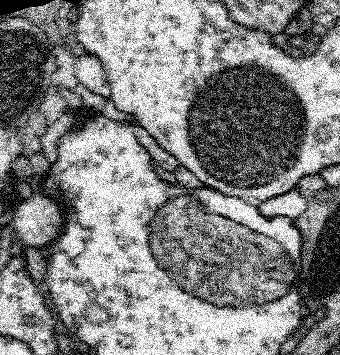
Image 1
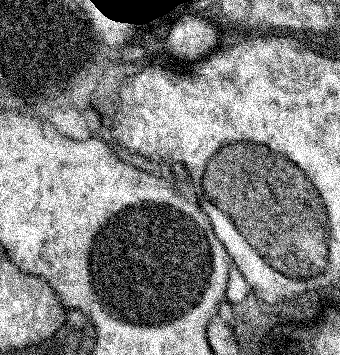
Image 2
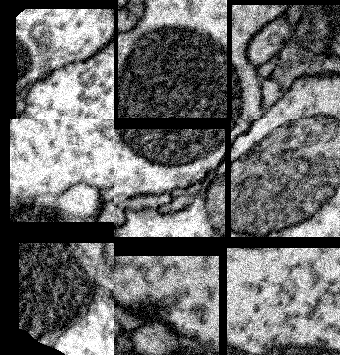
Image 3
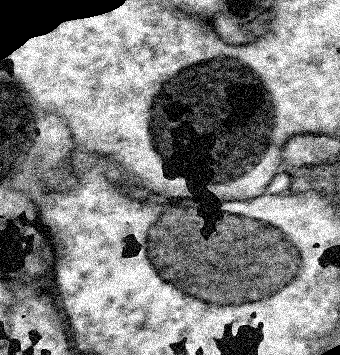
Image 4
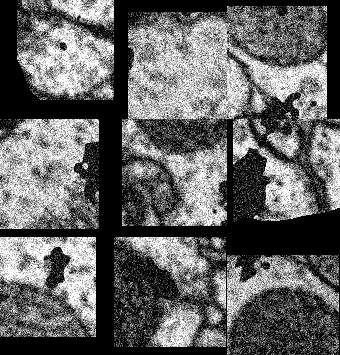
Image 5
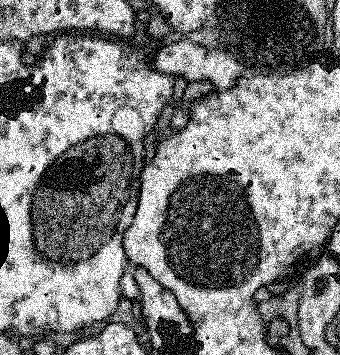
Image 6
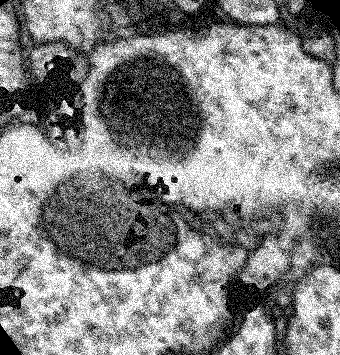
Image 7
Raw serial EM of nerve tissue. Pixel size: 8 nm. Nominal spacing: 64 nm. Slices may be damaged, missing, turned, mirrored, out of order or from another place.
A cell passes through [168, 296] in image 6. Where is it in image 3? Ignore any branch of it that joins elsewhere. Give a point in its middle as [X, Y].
[266, 43]

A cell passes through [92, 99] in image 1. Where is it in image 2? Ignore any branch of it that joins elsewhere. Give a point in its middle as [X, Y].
[93, 118]

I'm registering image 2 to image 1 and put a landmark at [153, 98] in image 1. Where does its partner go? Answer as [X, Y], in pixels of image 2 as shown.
[100, 180]

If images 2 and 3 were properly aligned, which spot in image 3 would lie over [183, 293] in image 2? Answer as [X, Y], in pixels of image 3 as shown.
[218, 70]

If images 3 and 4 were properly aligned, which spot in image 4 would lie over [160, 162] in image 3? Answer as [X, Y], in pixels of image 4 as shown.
[160, 152]

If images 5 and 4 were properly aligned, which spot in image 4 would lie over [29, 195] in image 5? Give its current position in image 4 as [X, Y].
[107, 225]

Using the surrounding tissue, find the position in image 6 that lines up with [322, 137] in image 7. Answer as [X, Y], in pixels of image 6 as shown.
[313, 90]

